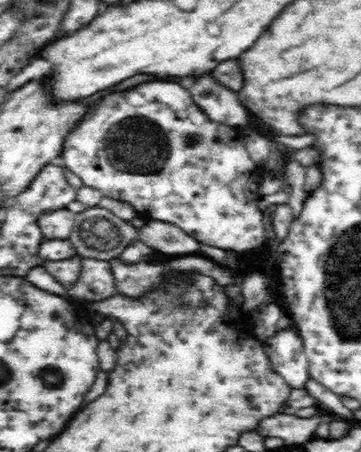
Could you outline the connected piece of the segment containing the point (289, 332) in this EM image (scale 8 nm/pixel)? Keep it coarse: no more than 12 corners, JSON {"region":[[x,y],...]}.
{"region":[[293,327],[271,335],[265,353],[289,387],[310,379],[302,339]]}

